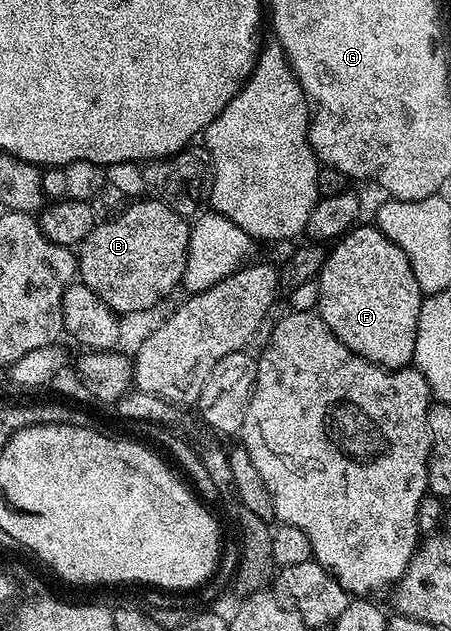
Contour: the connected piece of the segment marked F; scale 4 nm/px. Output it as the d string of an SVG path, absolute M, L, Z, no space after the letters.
M373 224L362 225L343 233L333 242L326 254L322 272L316 278L318 285L318 306L316 312L324 324L356 355L381 365L383 369L404 369L414 360L416 331L420 323L420 307L424 294L417 285L408 257L381 230Z

